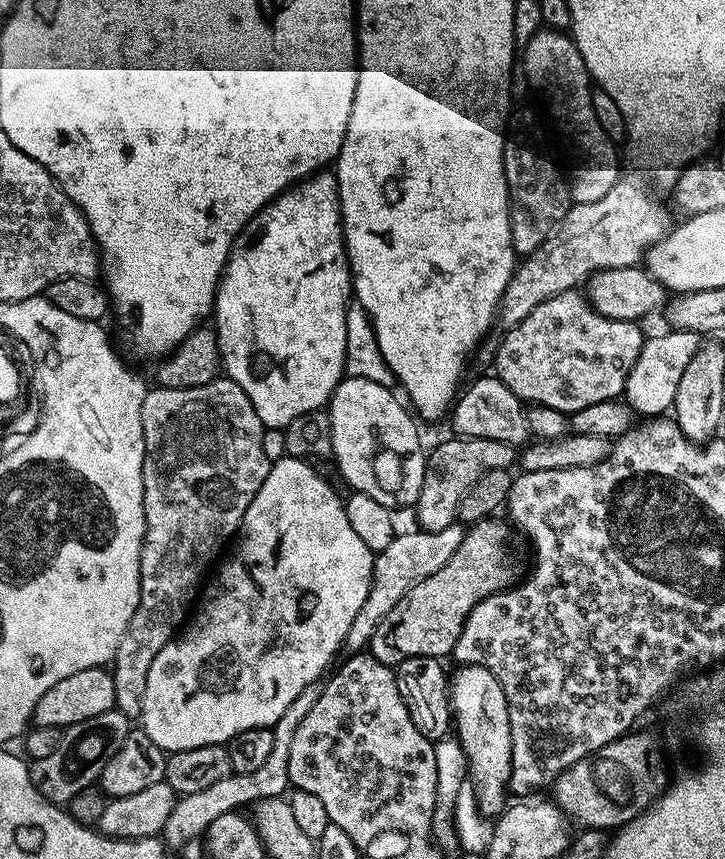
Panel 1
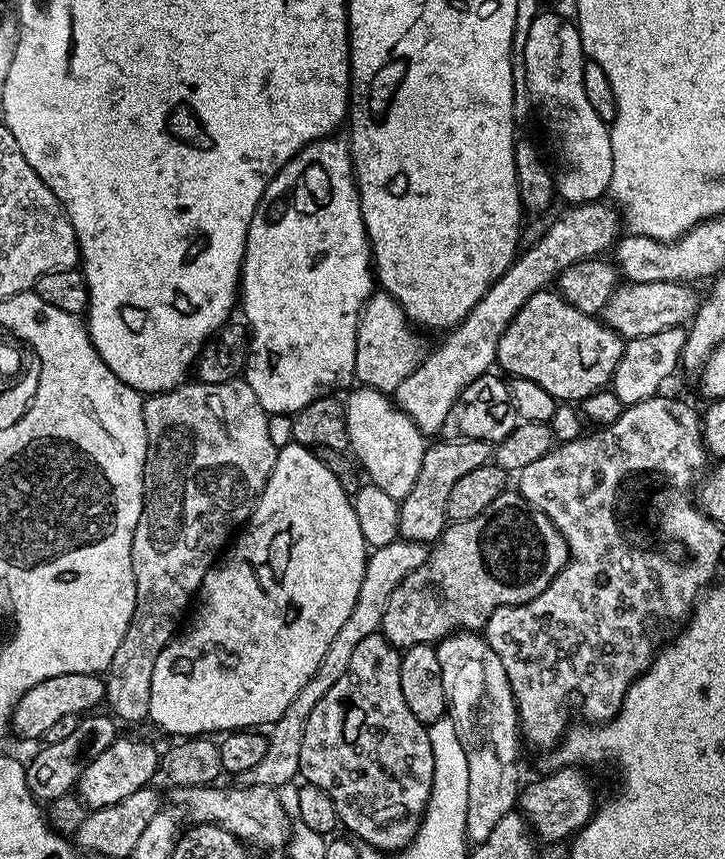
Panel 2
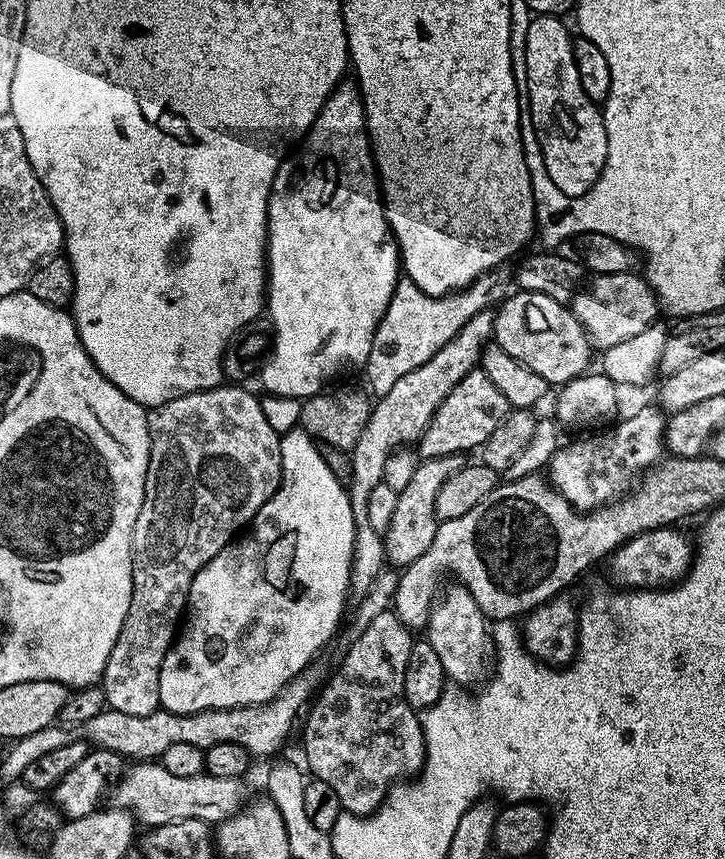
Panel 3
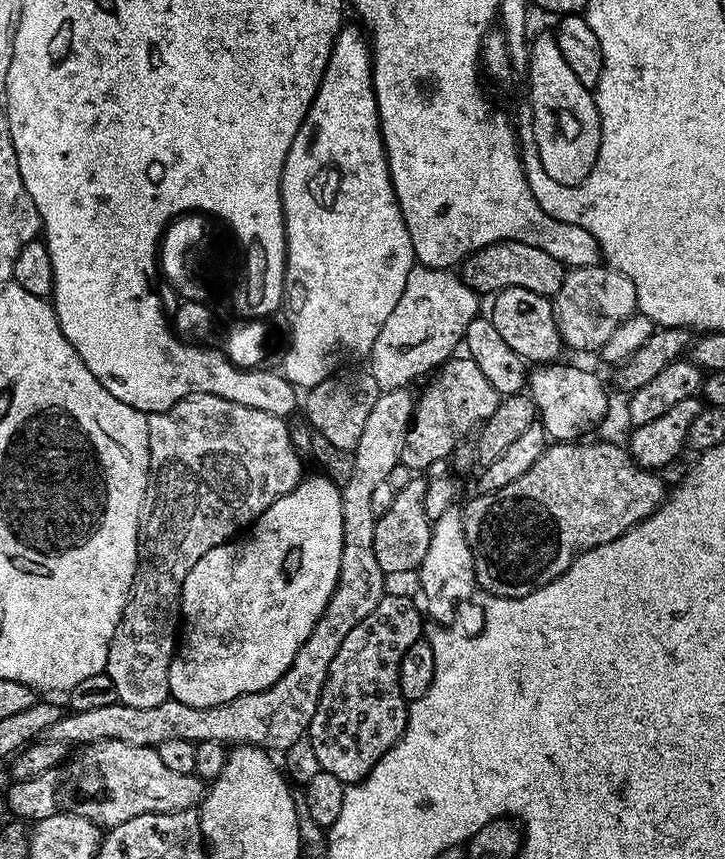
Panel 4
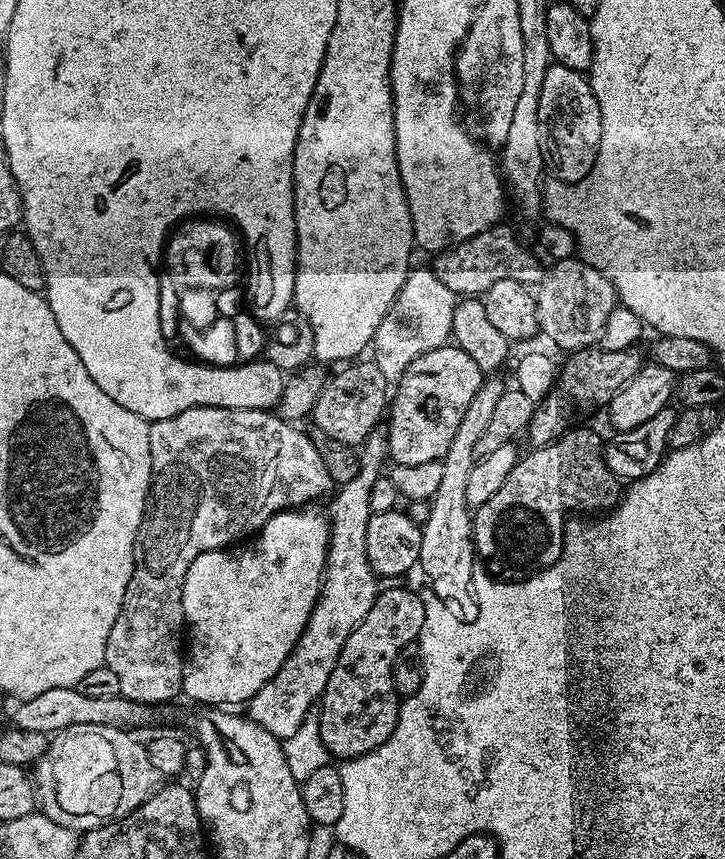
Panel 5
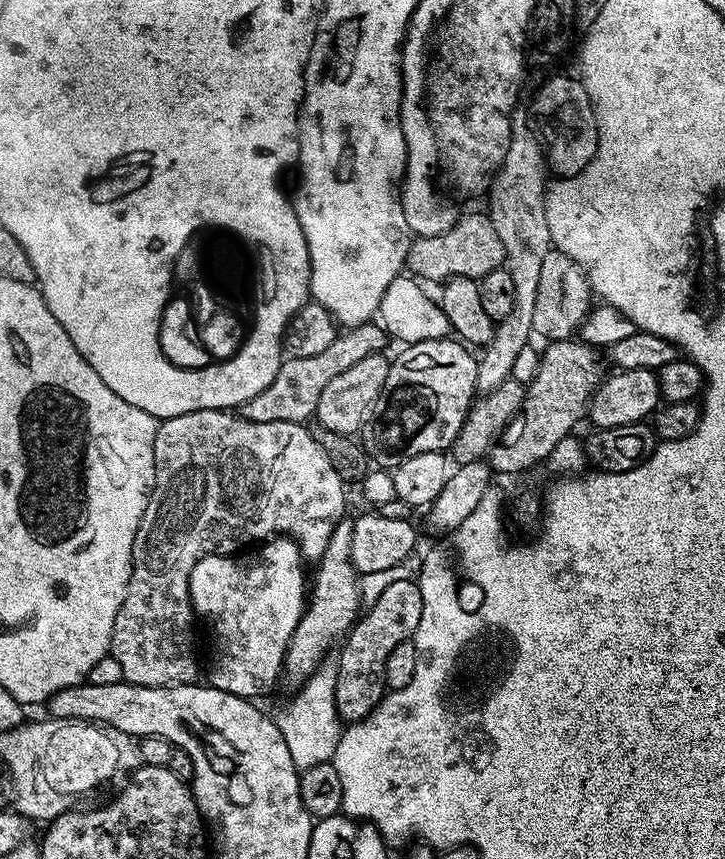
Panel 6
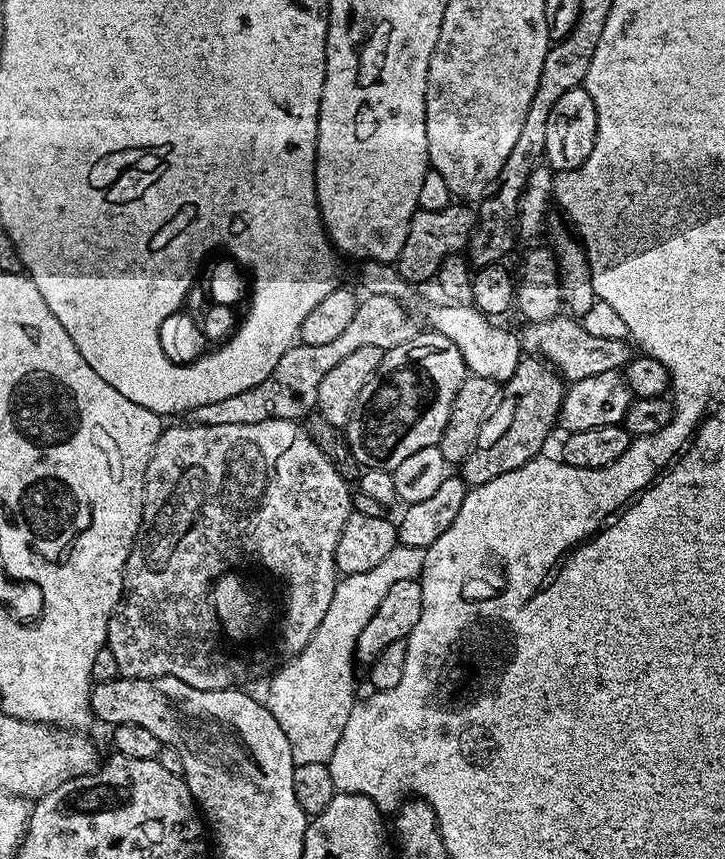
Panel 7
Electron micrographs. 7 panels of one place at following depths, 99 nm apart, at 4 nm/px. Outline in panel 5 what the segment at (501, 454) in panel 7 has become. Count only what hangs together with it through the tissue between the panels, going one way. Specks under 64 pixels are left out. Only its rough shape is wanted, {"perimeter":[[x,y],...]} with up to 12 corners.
{"perimeter":[[639,347],[577,348],[535,405],[526,440],[541,448],[579,408],[606,406],[645,367]]}

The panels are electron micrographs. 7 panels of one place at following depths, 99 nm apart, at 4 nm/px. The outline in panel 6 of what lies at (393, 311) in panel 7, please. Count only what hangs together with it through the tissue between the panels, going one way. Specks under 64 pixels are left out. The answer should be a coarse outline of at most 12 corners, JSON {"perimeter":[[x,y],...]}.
{"perimeter":[[379,323],[341,331],[322,354],[285,359],[241,404],[250,422],[313,419],[342,370],[385,351]]}

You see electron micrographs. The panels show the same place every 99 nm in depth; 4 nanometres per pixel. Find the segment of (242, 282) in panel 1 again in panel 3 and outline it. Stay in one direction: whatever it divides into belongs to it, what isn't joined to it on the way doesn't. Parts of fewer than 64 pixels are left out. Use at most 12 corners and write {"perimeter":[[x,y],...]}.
{"perimeter":[[351,83],[268,199],[258,377],[305,401],[370,358],[400,249]]}

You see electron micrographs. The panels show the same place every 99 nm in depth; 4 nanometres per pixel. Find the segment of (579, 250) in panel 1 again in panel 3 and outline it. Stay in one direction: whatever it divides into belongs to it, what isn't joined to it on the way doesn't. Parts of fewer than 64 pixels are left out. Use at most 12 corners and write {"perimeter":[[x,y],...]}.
{"perimeter":[[474,314],[430,362],[373,403],[350,449],[356,523],[348,586],[366,595],[386,566],[366,498],[386,458],[415,445],[493,339]]}

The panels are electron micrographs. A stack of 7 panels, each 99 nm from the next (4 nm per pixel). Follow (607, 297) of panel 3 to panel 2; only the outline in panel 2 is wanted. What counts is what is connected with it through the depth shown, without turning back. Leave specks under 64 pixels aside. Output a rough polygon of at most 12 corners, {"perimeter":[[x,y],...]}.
{"perimeter":[[674,280],[621,283],[602,313],[625,341],[687,325],[702,301]]}

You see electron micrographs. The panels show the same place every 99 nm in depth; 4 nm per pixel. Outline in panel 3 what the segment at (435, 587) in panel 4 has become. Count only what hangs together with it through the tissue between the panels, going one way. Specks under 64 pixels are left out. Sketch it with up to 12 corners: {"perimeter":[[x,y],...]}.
{"perimeter":[[463,586],[428,615],[426,639],[445,677],[479,685],[490,628]]}

